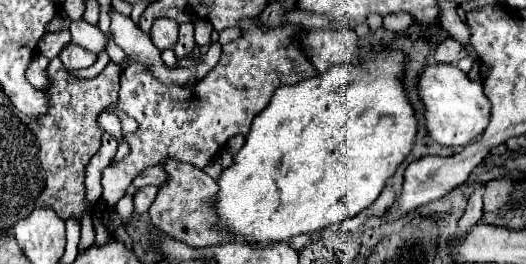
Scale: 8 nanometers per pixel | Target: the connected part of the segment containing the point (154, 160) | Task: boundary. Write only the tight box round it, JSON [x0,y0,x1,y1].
[102,18,319,204]

